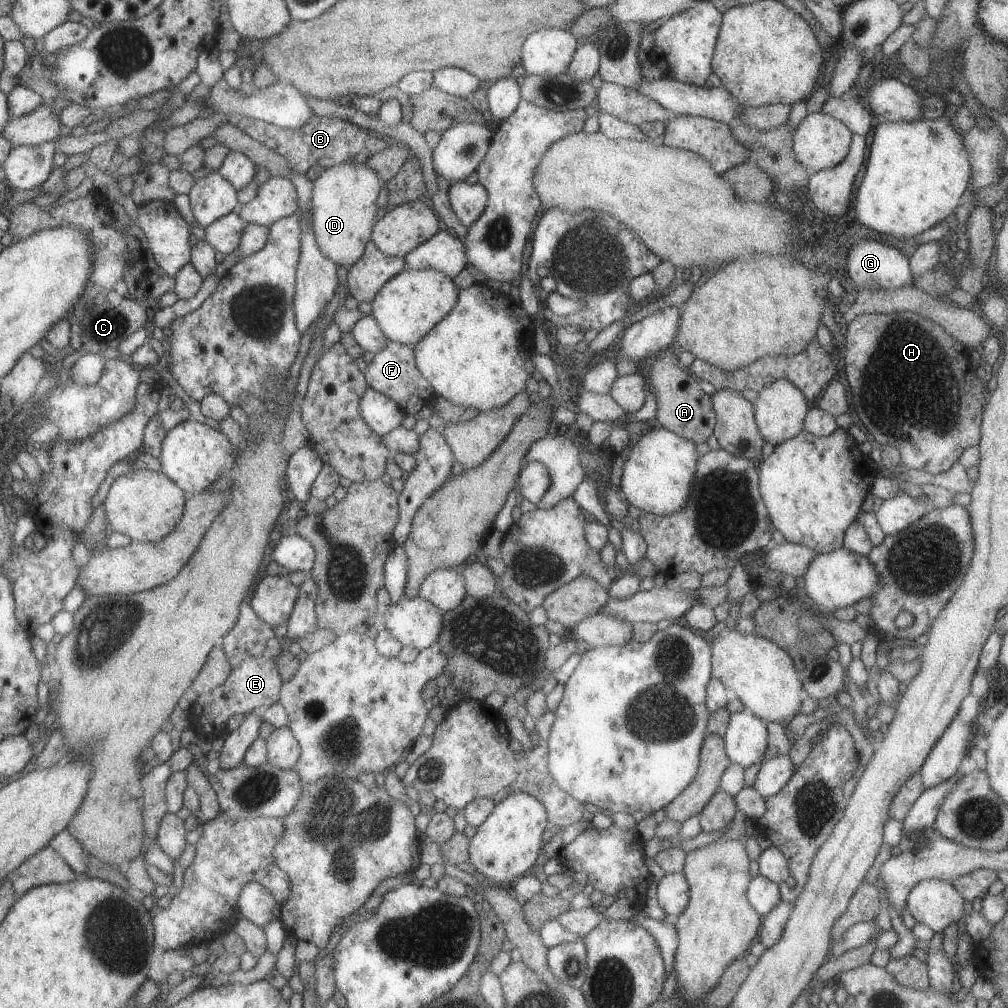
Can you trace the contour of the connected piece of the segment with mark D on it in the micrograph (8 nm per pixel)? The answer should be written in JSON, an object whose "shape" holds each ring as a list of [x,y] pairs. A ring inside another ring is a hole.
{"shape":[[[341,162],[325,167],[312,183],[311,219],[317,247],[328,260],[348,270],[363,254],[365,244],[370,242],[371,228],[376,222],[378,210],[375,201],[383,187],[381,180],[369,166]]]}

